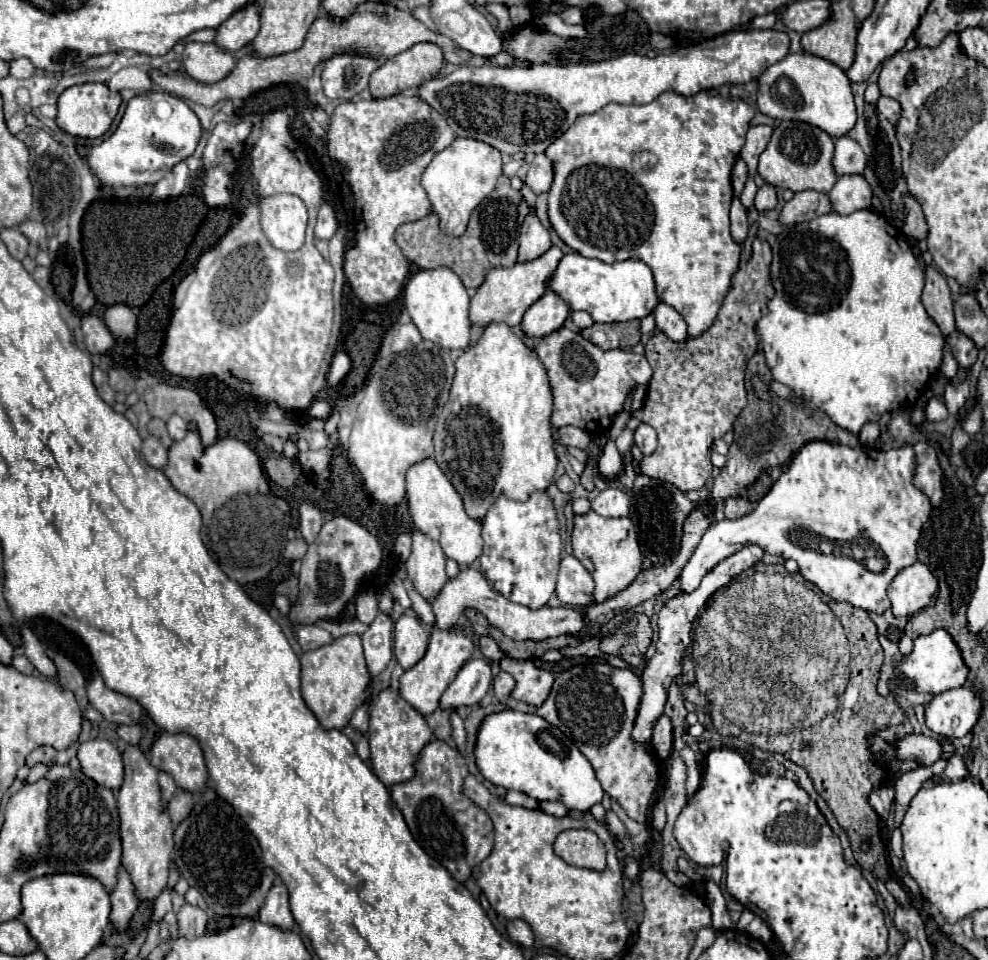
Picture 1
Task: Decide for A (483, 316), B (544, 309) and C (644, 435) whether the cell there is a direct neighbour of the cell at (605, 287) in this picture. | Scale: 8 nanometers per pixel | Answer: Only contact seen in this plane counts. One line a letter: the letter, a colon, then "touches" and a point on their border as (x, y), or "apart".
A: touches (554, 271)
B: touches (561, 297)
C: apart

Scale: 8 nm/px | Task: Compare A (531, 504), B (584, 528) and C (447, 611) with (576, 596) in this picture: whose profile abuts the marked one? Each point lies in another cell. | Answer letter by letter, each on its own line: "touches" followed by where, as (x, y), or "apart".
A: touches (558, 573)
B: touches (589, 573)
C: touches (571, 607)

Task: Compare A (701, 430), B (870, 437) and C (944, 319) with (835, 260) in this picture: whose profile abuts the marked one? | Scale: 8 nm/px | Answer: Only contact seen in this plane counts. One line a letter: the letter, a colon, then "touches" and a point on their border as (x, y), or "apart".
A: touches (768, 301)
B: touches (864, 423)
C: touches (926, 310)

